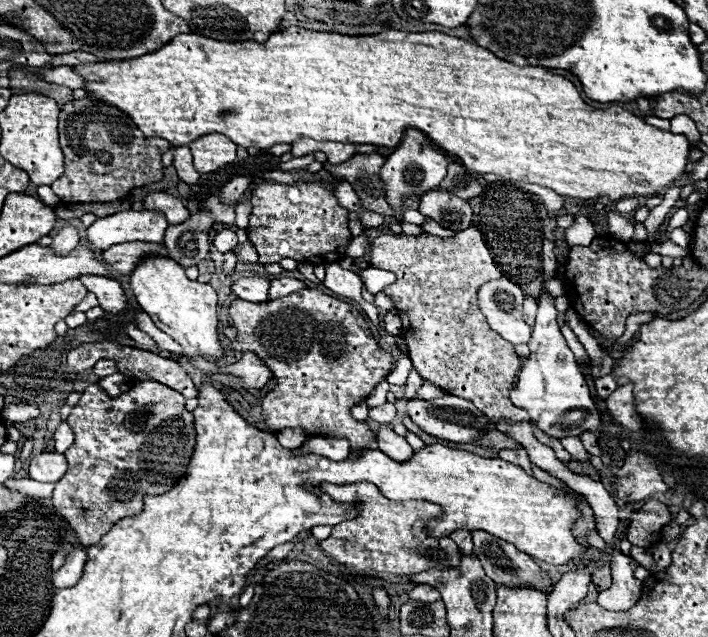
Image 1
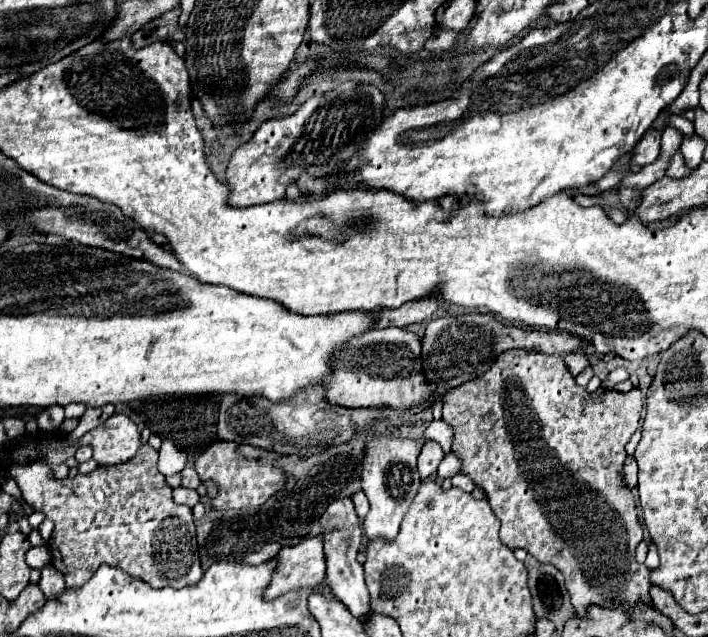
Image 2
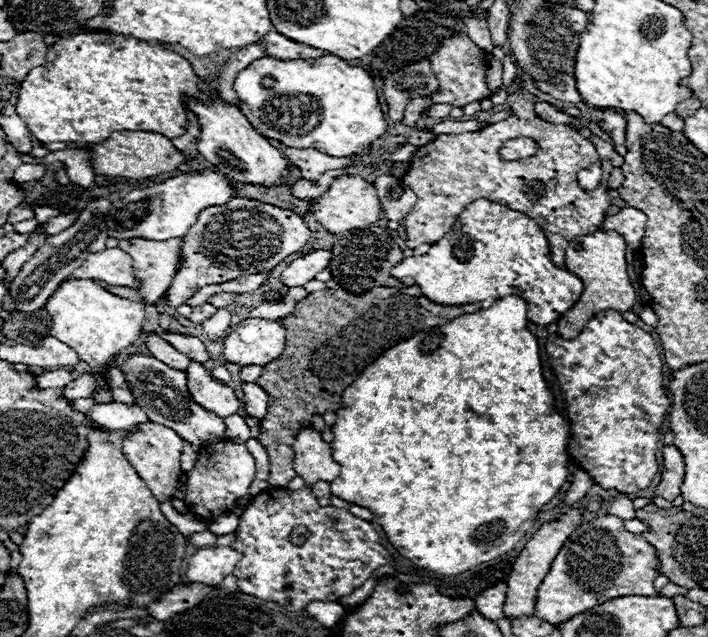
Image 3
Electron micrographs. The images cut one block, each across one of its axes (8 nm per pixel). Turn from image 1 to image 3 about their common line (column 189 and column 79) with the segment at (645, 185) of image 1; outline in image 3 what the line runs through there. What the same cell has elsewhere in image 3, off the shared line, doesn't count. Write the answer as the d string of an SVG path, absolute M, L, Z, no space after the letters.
M90 32L60 38L50 46L48 62L30 70L20 84L16 114L40 142L100 144L108 140L112 132L122 130L146 130L160 132L168 138L178 138L188 126L184 98L194 96L196 92L198 76L194 66L184 56L132 36Z

